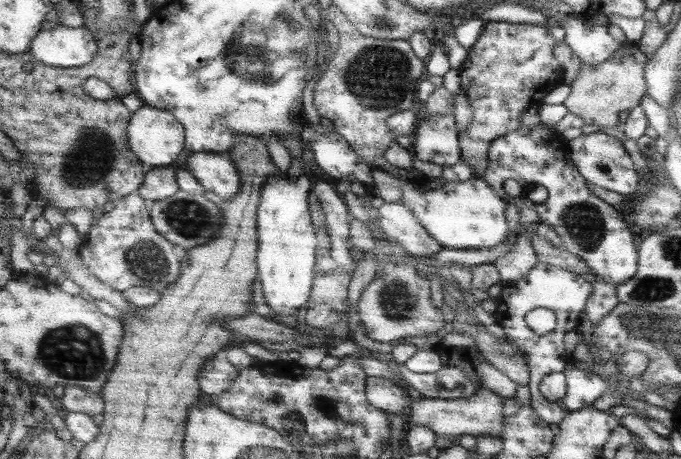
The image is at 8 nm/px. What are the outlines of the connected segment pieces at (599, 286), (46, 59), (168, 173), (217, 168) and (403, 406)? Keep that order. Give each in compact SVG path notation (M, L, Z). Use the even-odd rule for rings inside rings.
M586 278L591 291L586 299L583 312L594 326L603 316L606 316L617 304L615 286L594 278Z
M55 26L41 30L29 53L38 62L59 69L82 68L97 57L99 42L87 26Z
M173 166L155 168L146 173L144 184L138 190L141 198L163 200L172 197L180 190L177 182L177 169Z
M187 153L187 169L199 182L219 196L223 202L231 200L241 190L241 173L233 160L217 153Z
M368 376L367 402L378 410L404 417L412 399L405 390L401 389L387 378Z

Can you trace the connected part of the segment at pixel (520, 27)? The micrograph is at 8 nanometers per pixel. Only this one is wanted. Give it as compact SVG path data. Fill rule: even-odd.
M501 21L483 23L481 33L473 42L473 46L467 50L467 57L457 71L459 88L467 97L469 109L472 111L470 123L465 130L459 132L457 146L461 151L460 160L471 165L473 176L483 176L487 166L487 150L491 141L518 128L523 110L529 108L530 105L537 106L553 88L568 81L561 76L563 67L554 58L555 42L556 40L543 25Z

